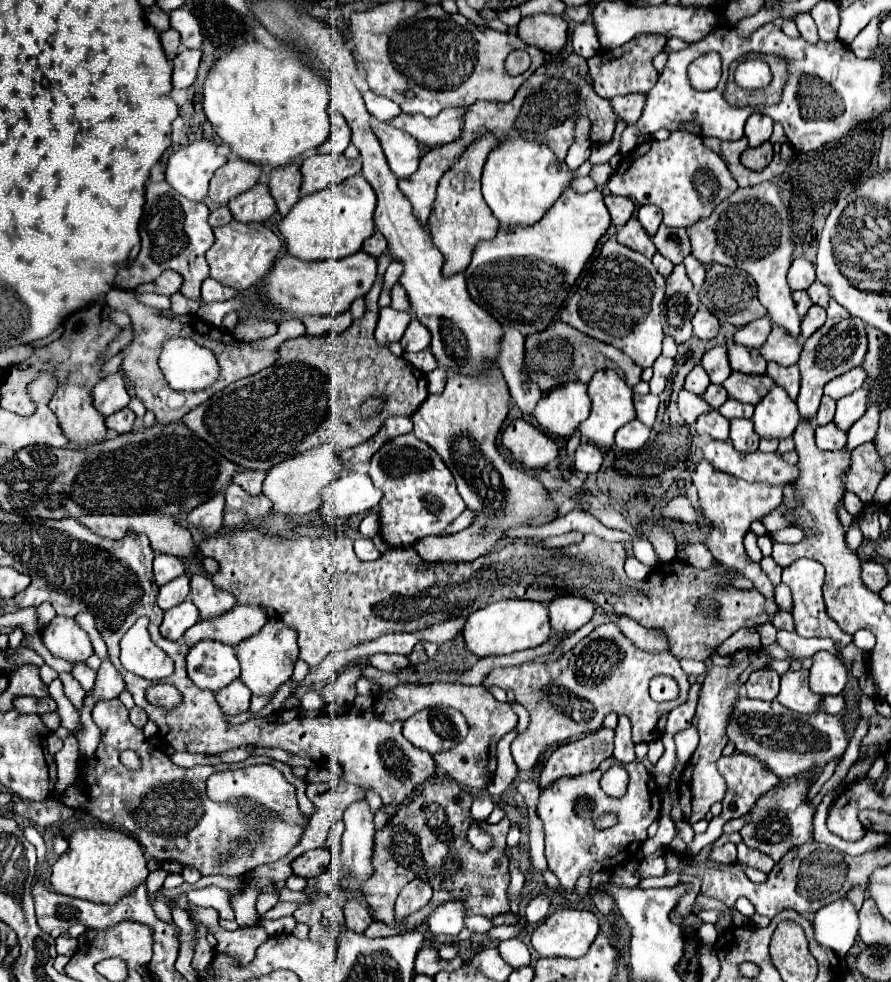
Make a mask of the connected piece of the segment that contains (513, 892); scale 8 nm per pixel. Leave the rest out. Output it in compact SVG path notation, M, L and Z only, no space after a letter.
M514 862L510 864L510 886L508 886L508 900L510 900L510 910L512 912L518 912L520 910L520 892L522 892L522 886L524 886L524 876L518 872L518 866L514 866Z

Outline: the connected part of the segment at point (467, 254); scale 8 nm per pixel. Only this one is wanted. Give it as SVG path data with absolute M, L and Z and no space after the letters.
M484 134L480 140L474 142L472 148L468 148L468 152L460 158L460 162L442 176L438 184L438 196L434 200L432 214L430 214L430 234L434 246L444 256L444 266L442 266L444 276L454 276L458 272L464 272L470 266L474 246L478 246L478 242L482 240L492 240L498 232L498 220L494 220L494 214L484 204L480 192L480 178L482 178L486 156L496 146L498 140L494 140L494 136L490 134Z

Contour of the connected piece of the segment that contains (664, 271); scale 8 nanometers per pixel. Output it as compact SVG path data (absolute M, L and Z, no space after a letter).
M656 254L654 258L652 258L652 262L654 262L654 266L656 266L656 270L666 278L666 276L670 276L670 272L672 272L672 268L674 268L674 264L670 262L670 260L666 260L666 258L662 258L660 254Z

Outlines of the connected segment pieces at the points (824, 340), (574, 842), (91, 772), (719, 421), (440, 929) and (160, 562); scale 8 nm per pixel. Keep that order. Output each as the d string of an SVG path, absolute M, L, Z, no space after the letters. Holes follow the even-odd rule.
M830 300L828 306L828 320L826 324L816 330L802 348L798 368L800 368L800 394L796 398L796 406L800 412L800 418L812 420L818 412L818 404L822 398L822 388L828 384L832 378L856 368L862 364L864 354L866 354L866 330L864 322L850 316L846 308L842 308L836 300Z
M606 758L594 772L580 774L576 778L560 778L552 786L540 792L538 816L544 822L544 832L546 832L546 860L548 868L558 876L560 882L556 894L566 904L582 902L582 896L576 894L576 880L582 874L614 870L626 864L632 856L636 856L640 844L648 838L648 826L660 816L661 793L654 784L652 774L638 760L622 764L630 774L630 784L624 796L614 798L600 788L602 774L614 764L620 762L614 758ZM606 812L618 814L618 824L606 830L596 830L592 822Z
M118 698L98 702L92 712L94 722L100 724L104 732L104 740L98 746L94 758L84 762L84 782L86 792L90 794L90 802L86 802L82 808L96 816L100 822L132 834L132 838L144 844L146 856L160 862L176 860L184 866L196 868L202 876L242 876L256 866L280 860L282 856L286 856L286 852L290 852L290 848L294 848L294 844L300 842L304 826L286 824L283 819L272 815L252 799L240 799L239 804L248 804L262 815L262 821L266 821L262 827L270 827L269 838L261 839L241 822L243 814L238 810L238 804L234 803L232 806L212 802L206 796L208 776L226 770L224 764L194 766L188 770L174 766L164 750L146 742L142 730L128 720L128 710ZM128 748L144 750L144 768L130 770L120 762L120 752ZM223 855L227 855L228 859L218 864Z
M710 410L708 414L698 418L696 430L698 430L698 434L708 434L714 440L728 440L730 424L724 416L720 416L718 410Z
M448 902L444 906L438 906L430 918L426 918L430 930L434 934L448 934L456 936L464 928L466 910L462 902Z
M158 554L154 558L154 578L156 578L158 586L164 586L166 582L170 582L182 574L184 574L184 562L180 558L166 556L166 554Z

